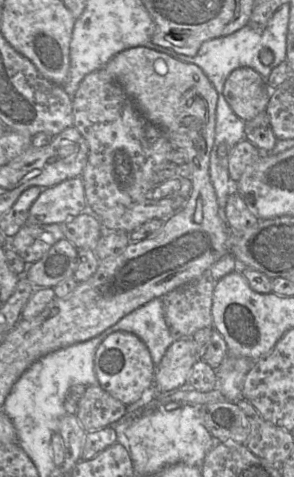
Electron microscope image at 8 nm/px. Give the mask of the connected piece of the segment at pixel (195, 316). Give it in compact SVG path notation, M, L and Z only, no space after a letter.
M206 272L201 277L182 285L161 297L165 321L175 340L191 338L196 331L206 327L213 327L212 303L216 282L217 281L213 279L210 273Z

